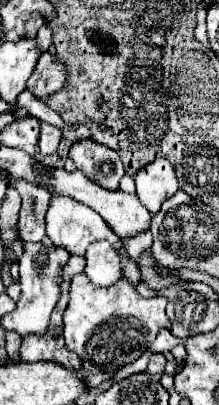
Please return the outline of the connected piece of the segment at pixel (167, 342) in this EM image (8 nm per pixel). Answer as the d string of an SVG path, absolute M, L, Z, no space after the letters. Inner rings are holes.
M161 329L157 333L157 337L155 337L155 341L149 345L149 349L155 351L155 353L165 353L165 351L171 351L179 343L181 343L181 339L175 337L175 335L171 335L169 329Z

